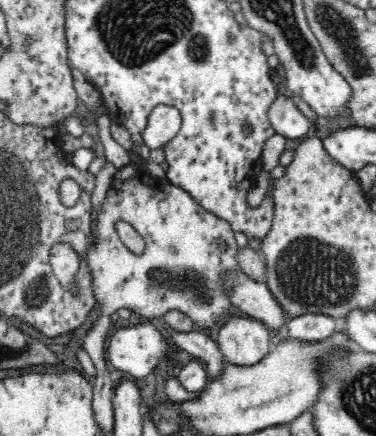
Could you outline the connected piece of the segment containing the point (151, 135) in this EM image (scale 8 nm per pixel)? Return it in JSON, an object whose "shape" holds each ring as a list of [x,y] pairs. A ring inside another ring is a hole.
{"shape":[[[158,106],[149,115],[146,128],[140,133],[142,144],[159,149],[176,136],[181,127],[178,110],[170,106]]]}

